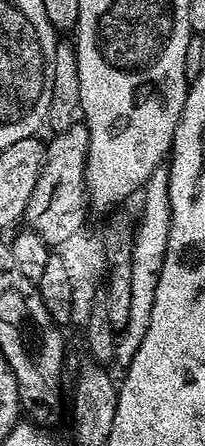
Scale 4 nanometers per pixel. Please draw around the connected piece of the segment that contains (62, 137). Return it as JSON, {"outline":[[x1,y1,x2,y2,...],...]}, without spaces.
{"outline":[[79,123,68,127,68,131,54,133,51,138,46,146,42,174,36,181,32,199,28,199,24,221,32,232,40,234,48,243,59,243,87,228,86,156,90,129,85,123]]}

